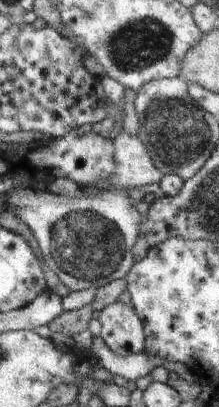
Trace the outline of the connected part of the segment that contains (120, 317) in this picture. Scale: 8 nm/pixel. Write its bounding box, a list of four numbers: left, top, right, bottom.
[96,302,146,356]

